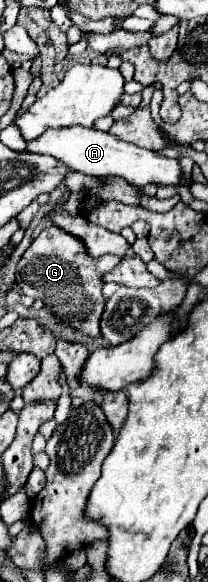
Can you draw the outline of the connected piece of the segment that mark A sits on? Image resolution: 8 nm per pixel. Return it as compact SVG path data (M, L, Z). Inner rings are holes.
M79 126L47 128L47 132L43 132L43 136L39 136L39 140L27 142L27 152L49 154L49 156L61 160L63 164L67 164L69 168L83 172L83 174L121 176L129 184L137 184L141 188L149 182L163 184L163 186L167 186L167 184L179 186L179 178L181 178L181 168L179 168L177 160L157 156L155 152L143 150L135 144L121 142L119 138L111 136L109 132L101 132L95 128L79 128Z

